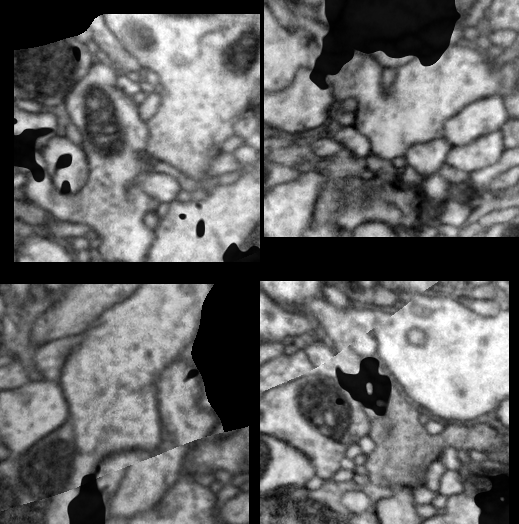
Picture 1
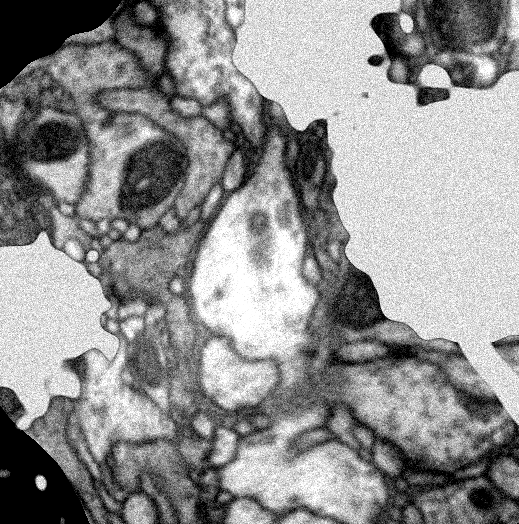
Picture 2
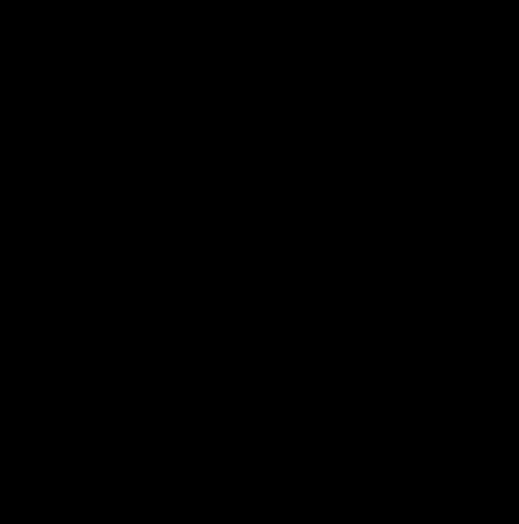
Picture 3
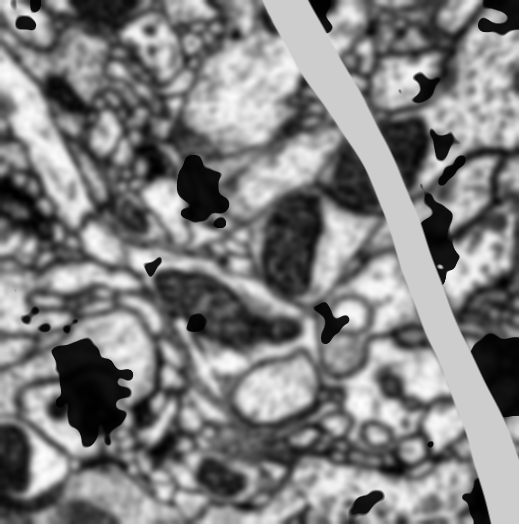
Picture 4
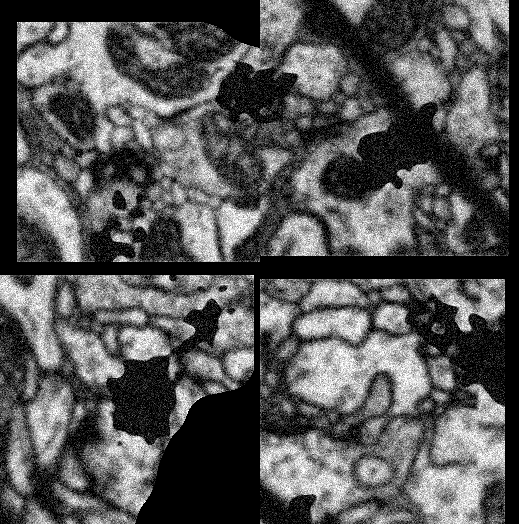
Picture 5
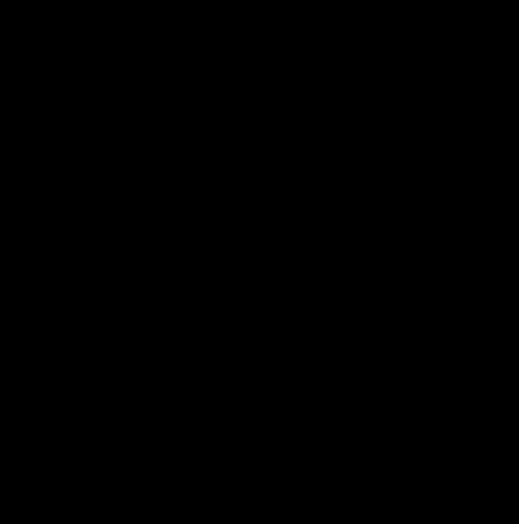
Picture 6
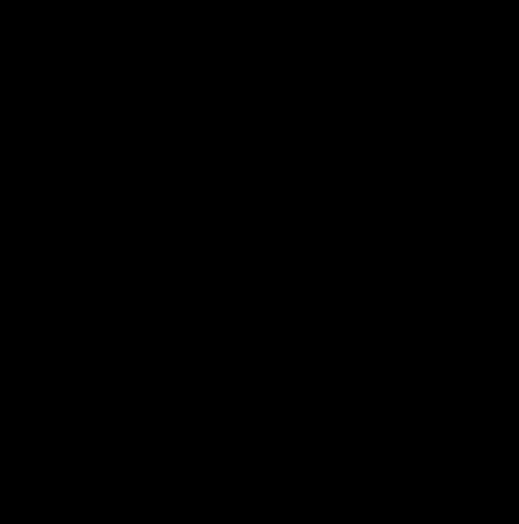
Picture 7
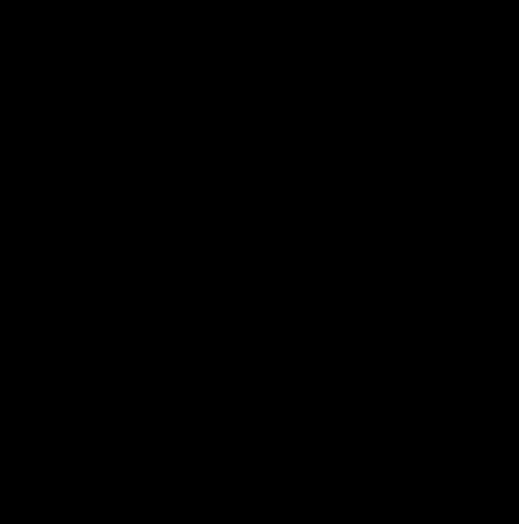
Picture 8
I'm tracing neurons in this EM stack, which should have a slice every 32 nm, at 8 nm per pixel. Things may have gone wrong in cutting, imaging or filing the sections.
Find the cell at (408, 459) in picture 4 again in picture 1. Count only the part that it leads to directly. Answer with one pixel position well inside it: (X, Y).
(426, 158)

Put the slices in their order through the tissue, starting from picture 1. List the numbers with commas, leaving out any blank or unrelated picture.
1, 2, 5, 4

